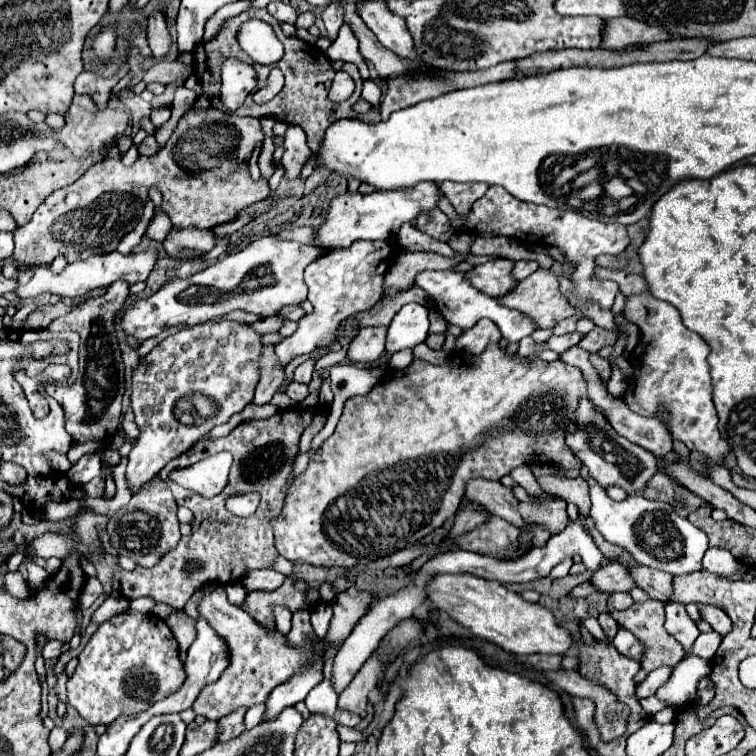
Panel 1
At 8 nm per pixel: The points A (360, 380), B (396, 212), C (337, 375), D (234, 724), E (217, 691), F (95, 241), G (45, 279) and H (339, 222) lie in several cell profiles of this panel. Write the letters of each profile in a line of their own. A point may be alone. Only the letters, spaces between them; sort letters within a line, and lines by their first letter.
A C
B H
D
E
F
G

